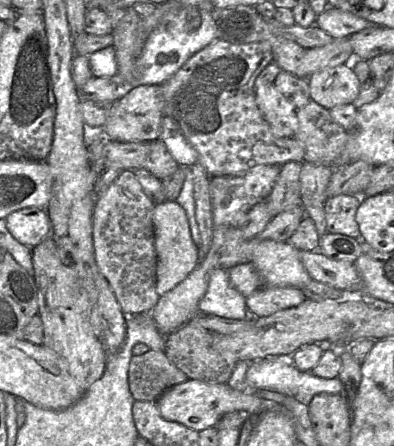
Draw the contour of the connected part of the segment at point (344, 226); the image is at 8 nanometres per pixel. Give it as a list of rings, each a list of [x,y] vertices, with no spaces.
[[[338,195],[325,201],[327,233],[344,234],[362,245],[363,237],[356,221],[356,213],[361,204],[359,195]]]

